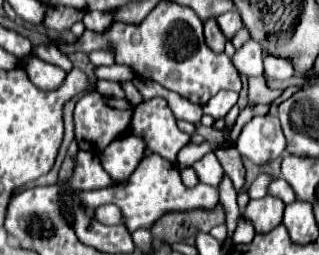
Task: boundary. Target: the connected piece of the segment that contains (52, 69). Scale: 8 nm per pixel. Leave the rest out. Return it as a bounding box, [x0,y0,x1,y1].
[24,56,64,90]

